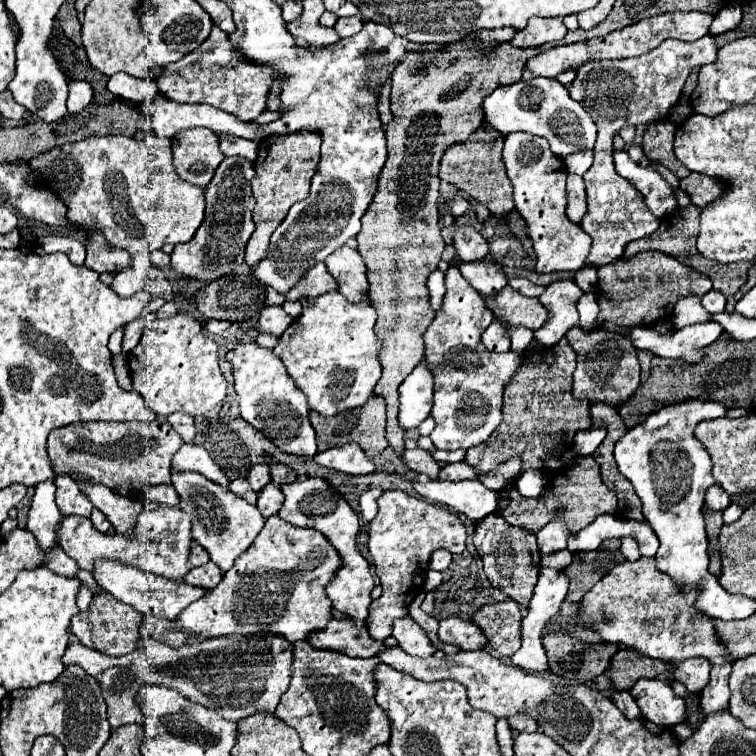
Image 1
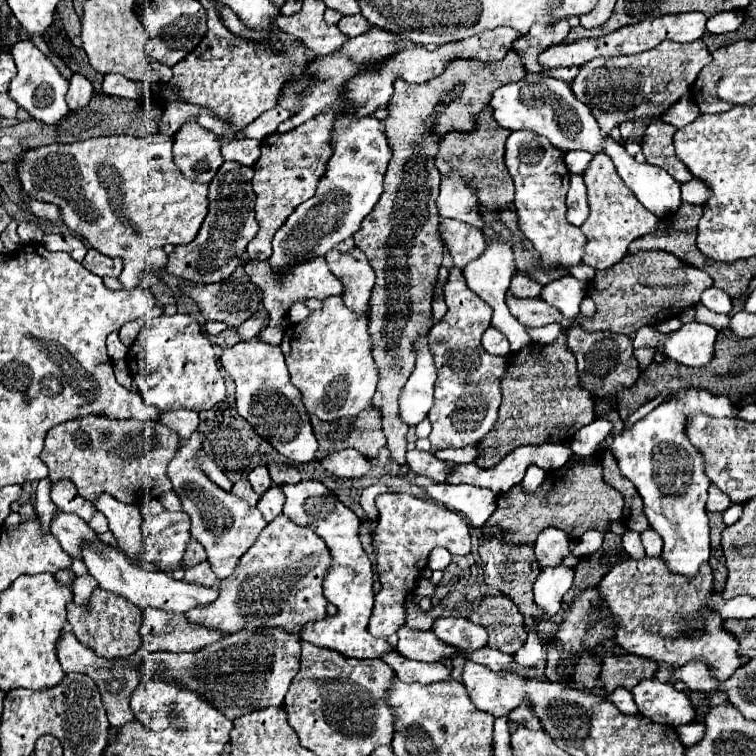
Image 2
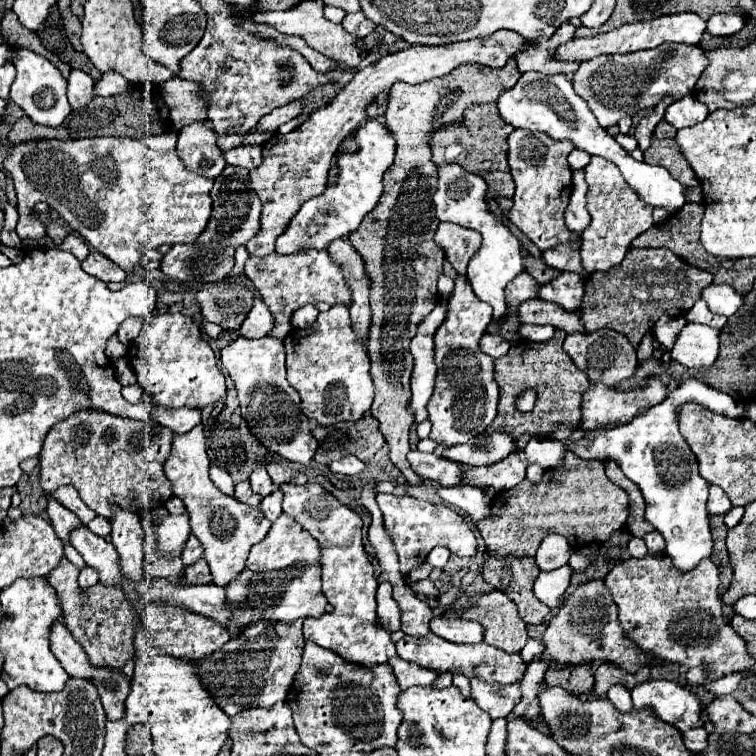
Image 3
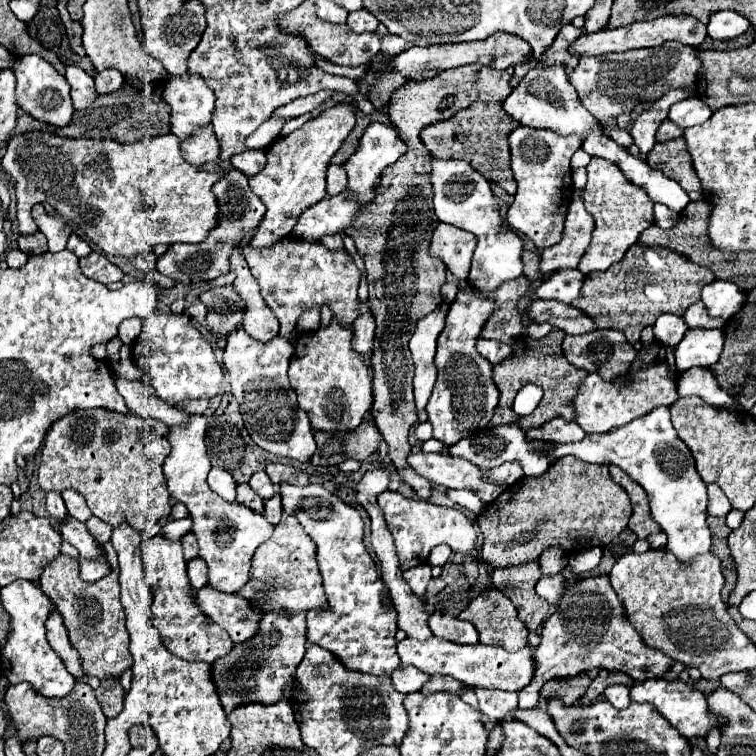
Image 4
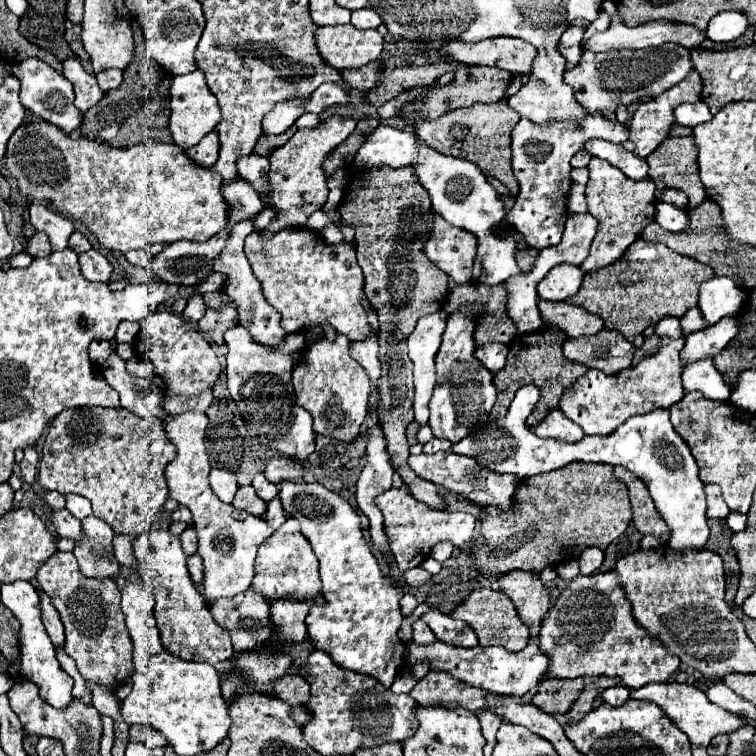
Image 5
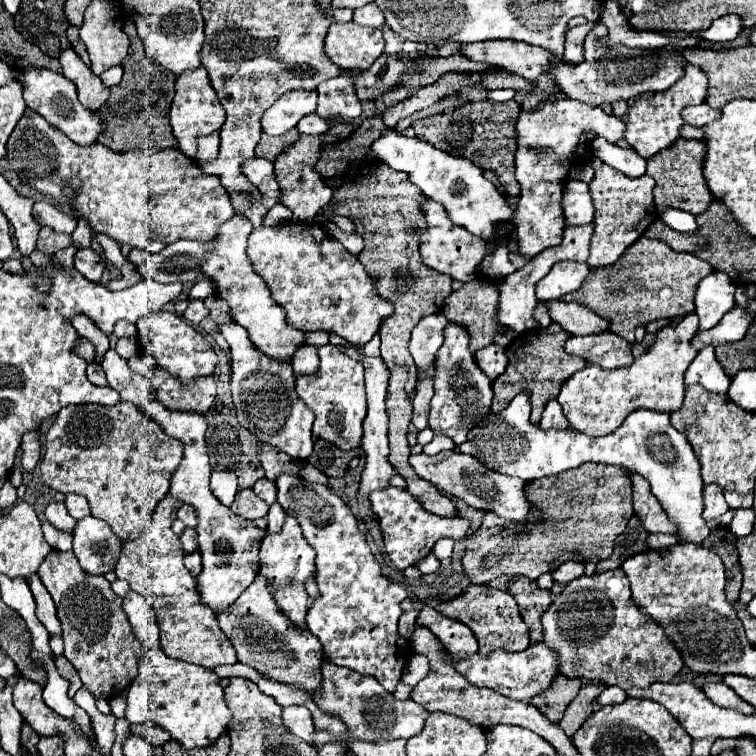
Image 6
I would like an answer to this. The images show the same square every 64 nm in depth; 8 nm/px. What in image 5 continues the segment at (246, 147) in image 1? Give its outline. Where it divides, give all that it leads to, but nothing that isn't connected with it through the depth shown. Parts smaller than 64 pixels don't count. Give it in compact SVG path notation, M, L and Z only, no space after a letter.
M248 154L244 158L238 158L236 162L236 168L238 168L238 174L248 180L256 190L260 192L268 192L268 186L266 186L266 172L268 172L268 158L264 156L258 156L258 154Z

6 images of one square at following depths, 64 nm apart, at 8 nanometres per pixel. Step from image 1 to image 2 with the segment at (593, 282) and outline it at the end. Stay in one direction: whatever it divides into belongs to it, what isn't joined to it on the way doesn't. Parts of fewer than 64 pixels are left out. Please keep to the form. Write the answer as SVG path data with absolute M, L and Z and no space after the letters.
M580 264L580 266L576 266L576 268L570 268L570 274L572 274L576 280L580 280L584 286L588 286L588 284L592 284L592 278L596 276L596 270Z

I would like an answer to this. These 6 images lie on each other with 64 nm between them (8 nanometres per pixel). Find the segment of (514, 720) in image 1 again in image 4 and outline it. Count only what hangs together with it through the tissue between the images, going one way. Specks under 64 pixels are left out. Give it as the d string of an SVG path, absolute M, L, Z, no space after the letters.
M592 576L568 586L558 602L556 612L544 622L542 642L536 646L536 674L532 682L520 690L520 710L538 708L538 696L544 682L560 676L576 676L580 672L606 668L614 672L626 672L638 682L648 678L660 678L674 664L660 650L648 648L638 632L628 624L624 606L610 586L608 576Z

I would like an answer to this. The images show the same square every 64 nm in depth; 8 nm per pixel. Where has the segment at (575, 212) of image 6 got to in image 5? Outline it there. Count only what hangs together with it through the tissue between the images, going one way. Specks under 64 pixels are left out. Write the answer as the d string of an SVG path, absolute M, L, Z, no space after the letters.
M574 184L572 192L570 192L570 196L568 196L568 210L570 210L570 212L586 212L584 190L586 190L586 186Z

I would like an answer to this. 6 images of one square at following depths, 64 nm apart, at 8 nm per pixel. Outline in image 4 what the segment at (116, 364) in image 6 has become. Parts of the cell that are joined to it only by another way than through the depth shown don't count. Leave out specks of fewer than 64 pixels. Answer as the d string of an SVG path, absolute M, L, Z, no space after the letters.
M114 374L114 380L116 380L116 388L118 388L120 396L124 398L126 406L130 410L134 410L136 414L140 414L144 418L156 418L156 420L164 422L168 428L190 422L192 414L160 402L160 398L156 398L154 390L150 386L146 386L144 380L128 382L128 380L118 378L116 374Z

